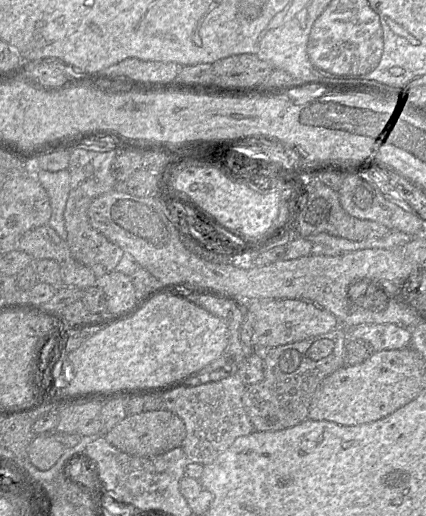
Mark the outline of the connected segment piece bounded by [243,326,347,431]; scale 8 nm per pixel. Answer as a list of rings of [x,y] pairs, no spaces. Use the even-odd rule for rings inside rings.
[[[338,327],[305,340],[259,351],[264,361],[264,379],[247,386],[243,405],[254,431],[277,431],[308,419],[313,395],[321,382],[344,365],[347,329]]]

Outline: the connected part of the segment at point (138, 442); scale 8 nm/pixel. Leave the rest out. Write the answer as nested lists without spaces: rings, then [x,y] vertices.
[[[161,409],[127,415],[110,431],[104,434],[106,440],[119,450],[139,457],[156,456],[176,447],[181,447],[186,436],[183,420],[173,412]]]

